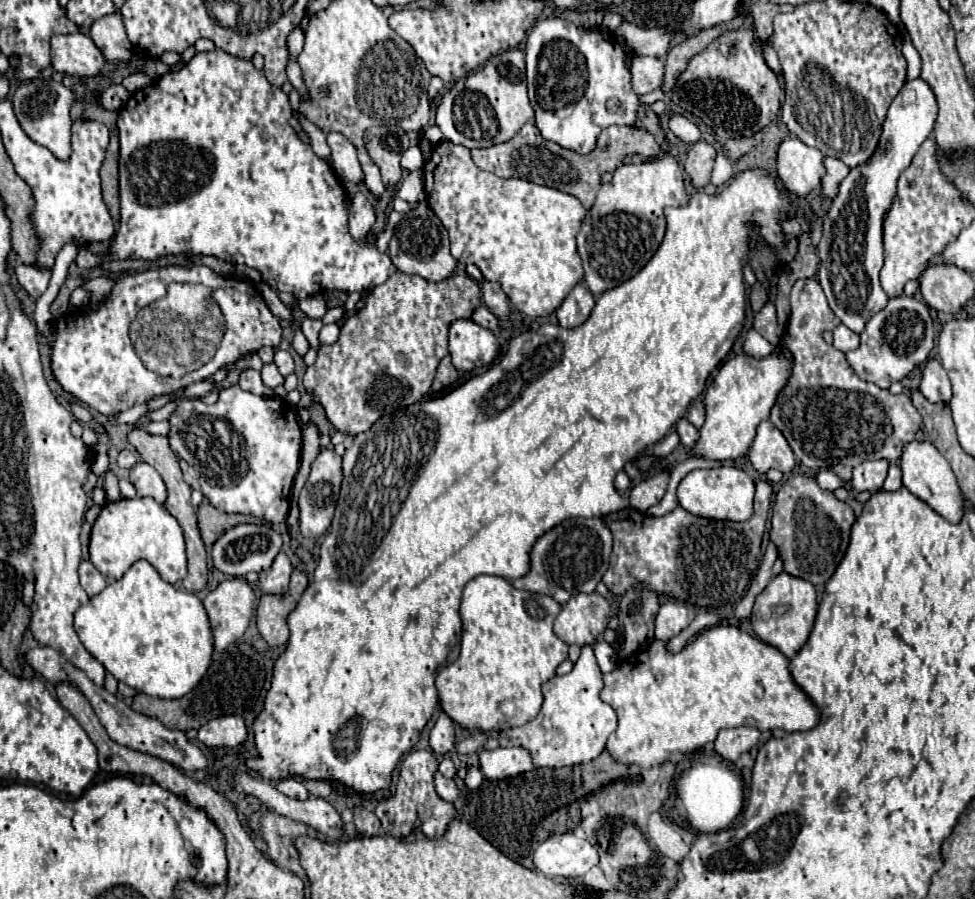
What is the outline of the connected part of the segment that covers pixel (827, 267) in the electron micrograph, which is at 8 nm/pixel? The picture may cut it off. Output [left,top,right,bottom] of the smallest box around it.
[817,79,937,333]

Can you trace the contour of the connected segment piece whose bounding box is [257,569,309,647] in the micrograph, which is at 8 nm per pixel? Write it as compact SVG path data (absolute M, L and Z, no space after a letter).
M293 569L289 591L285 595L263 595L257 607L257 629L271 647L285 647L289 641L287 615L295 609L309 585L307 573Z

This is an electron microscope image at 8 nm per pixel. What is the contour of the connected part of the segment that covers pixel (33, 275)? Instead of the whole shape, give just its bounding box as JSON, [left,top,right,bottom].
[15,263,51,299]

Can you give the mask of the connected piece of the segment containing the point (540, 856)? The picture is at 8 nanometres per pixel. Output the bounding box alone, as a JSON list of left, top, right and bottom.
[533,833,599,877]

